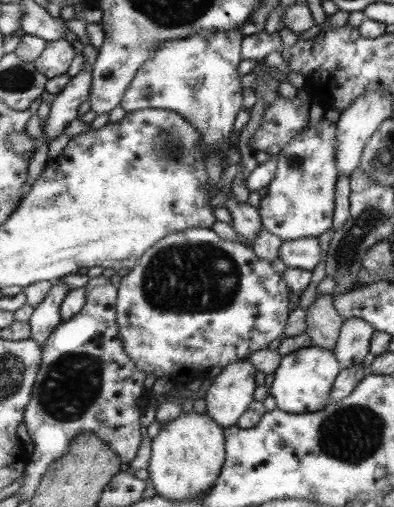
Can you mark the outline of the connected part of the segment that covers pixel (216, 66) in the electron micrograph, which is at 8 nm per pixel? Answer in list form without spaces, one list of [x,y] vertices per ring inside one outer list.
[[[240,29],[202,31],[159,44],[125,90],[120,106],[126,112],[147,108],[175,111],[199,130],[210,151],[225,151],[231,146],[233,123],[243,103],[237,65],[243,58],[244,37]]]

